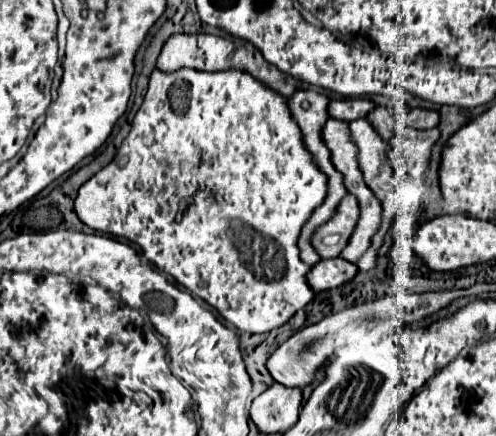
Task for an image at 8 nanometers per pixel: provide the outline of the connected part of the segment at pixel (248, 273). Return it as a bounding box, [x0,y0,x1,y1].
[75,70,327,334]

